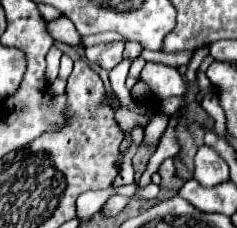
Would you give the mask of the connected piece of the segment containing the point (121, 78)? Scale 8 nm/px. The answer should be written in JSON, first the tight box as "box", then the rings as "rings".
{"box":[110,59,144,109],"rings":[[[124,59],[120,65],[116,65],[112,71],[110,71],[110,87],[112,87],[112,93],[124,103],[124,105],[128,105],[128,107],[132,107],[132,109],[144,109],[144,107],[140,107],[140,105],[136,105],[134,101],[132,101],[132,95],[130,95],[130,91],[126,89],[126,77],[128,77],[128,69],[130,69],[130,61],[128,59]]]}

